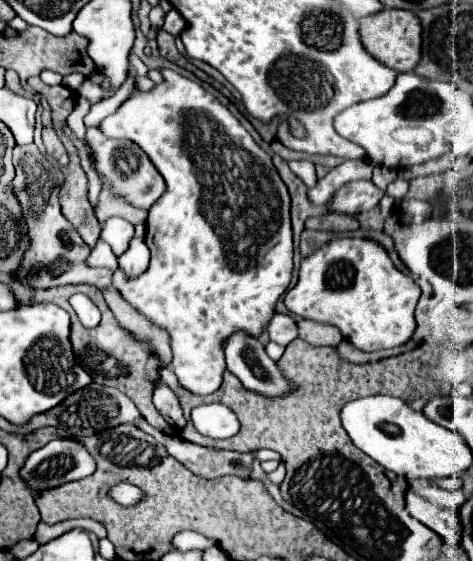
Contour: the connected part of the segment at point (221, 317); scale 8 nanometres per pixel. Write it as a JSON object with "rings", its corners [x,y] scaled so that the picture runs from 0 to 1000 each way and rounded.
{"rings":[[[345,123],[340,130],[349,137],[340,152],[311,166],[285,162],[209,223],[226,244],[273,244],[298,258],[353,330],[332,365],[319,365],[311,387],[307,433],[319,447],[311,483],[277,497],[247,476],[239,508],[290,554],[357,590],[366,622],[362,651],[378,686],[412,704],[442,704],[467,690],[480,658],[471,633],[480,604],[501,590],[543,604],[581,561],[581,540],[615,504],[615,355],[573,280],[535,251],[484,194],[412,144],[383,137],[362,123]]]}

